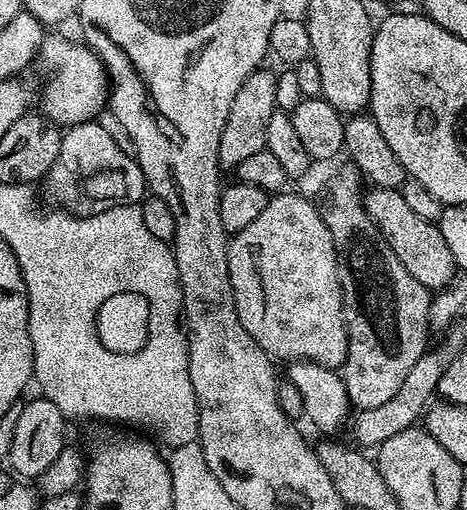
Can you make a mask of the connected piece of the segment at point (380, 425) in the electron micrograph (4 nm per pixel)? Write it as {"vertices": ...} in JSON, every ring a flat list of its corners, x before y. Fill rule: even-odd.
{"vertices":[[425,351,424,356,418,358,418,362,414,362,414,370,410,370,410,374,406,374,406,382,402,382,402,386,398,386,394,398,382,402,382,406,357,411,351,417,352,436,357,440,355,443,361,449,375,449,382,442,386,442,386,438,394,438,394,434,402,434,402,430,413,427,423,417,426,409,433,403,436,387,438,382,442,382,442,374,450,359,449,353,432,351]]}

